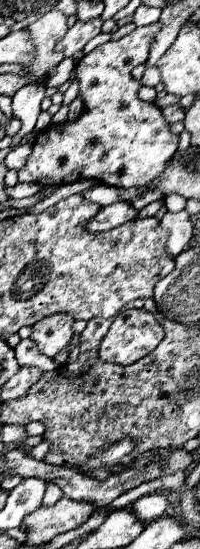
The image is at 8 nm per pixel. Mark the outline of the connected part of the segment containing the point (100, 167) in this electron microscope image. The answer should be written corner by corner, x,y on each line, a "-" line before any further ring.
159,22
135,28
131,34
123,36
117,42
107,42
93,52
85,54
83,60
75,64
75,78
79,80
79,96
85,102
85,110
75,122
65,122
59,126
47,126
43,132
39,132
33,152
27,158
27,164
17,172
19,182
39,182
43,186
61,186
85,178
95,178
107,186
121,186
121,188
143,188
151,180
155,180
173,154
177,152
177,136
169,130
169,124
163,120
161,110
155,103
139,100
137,92
143,86
141,80
135,80
131,76
131,70
139,64
147,62
149,46
153,44
153,38
157,36
157,30
161,30

